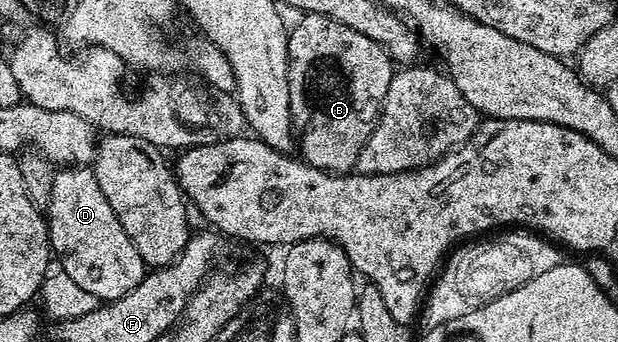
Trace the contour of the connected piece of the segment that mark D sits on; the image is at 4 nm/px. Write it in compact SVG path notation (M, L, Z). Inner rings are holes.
M59 168L52 179L49 205L50 248L53 256L62 260L61 272L84 287L84 291L96 295L98 302L120 299L146 278L148 267L140 259L140 251L132 247L132 239L128 239L124 227L120 227L116 211L104 199L93 168Z

